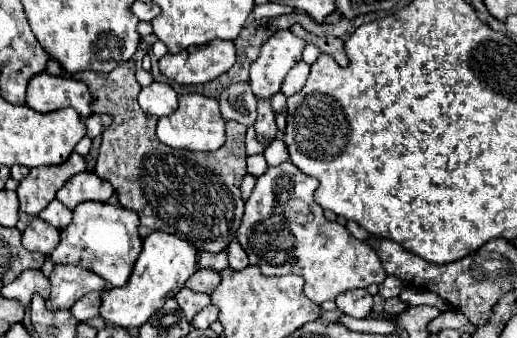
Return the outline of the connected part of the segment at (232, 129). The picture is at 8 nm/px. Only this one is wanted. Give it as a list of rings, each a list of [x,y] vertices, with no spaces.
[[[128,60],[108,74],[96,74],[96,72],[74,74],[76,80],[82,80],[90,88],[92,112],[108,112],[114,118],[112,124],[102,132],[102,146],[94,172],[98,174],[98,178],[114,186],[118,200],[124,208],[134,210],[140,216],[138,232],[142,238],[146,238],[156,230],[162,230],[194,244],[198,250],[220,252],[234,238],[244,212],[244,202],[240,198],[240,184],[246,176],[246,148],[244,148],[246,126],[234,120],[226,122],[226,142],[214,152],[190,152],[190,150],[170,148],[162,144],[156,136],[158,118],[142,112],[142,108],[136,102],[136,96],[142,86],[136,82],[134,72],[136,66],[132,60]]]

